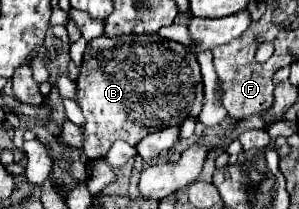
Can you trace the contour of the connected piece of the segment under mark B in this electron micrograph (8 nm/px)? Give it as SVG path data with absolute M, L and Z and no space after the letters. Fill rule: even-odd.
M128 35L128 37L98 37L86 47L84 63L78 77L78 103L86 117L84 153L88 159L106 157L116 139L126 139L132 147L150 131L176 127L184 119L198 119L204 105L204 83L196 55L190 55L184 45L162 39L160 35Z

